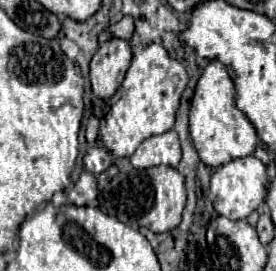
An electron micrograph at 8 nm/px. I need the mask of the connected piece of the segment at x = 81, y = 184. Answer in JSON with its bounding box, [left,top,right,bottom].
[68,172,98,206]

